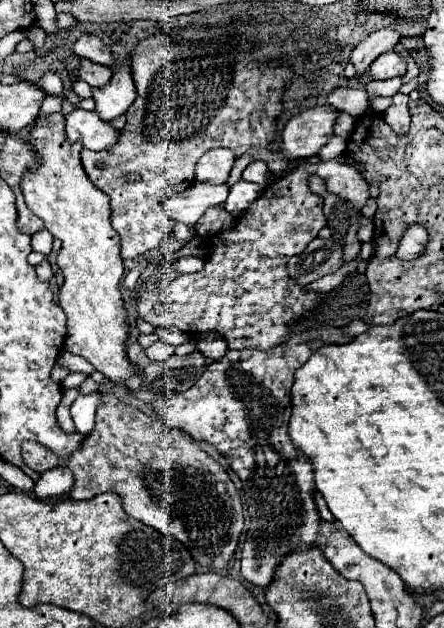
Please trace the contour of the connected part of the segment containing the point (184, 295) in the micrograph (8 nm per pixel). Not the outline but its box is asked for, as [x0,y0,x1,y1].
[136,158,374,350]

